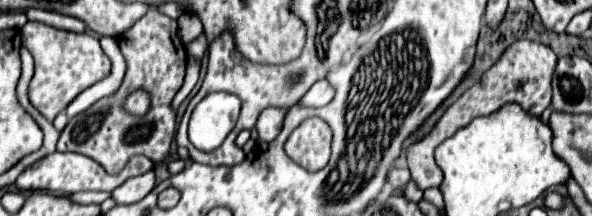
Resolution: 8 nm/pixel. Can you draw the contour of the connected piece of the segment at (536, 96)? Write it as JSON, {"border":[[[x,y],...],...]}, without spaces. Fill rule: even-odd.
{"border":[[[516,40],[514,44],[510,44],[500,56],[500,60],[482,74],[482,80],[474,84],[472,88],[468,88],[452,106],[448,106],[442,118],[436,122],[436,126],[420,142],[414,142],[412,146],[406,148],[406,158],[408,158],[410,172],[412,172],[412,180],[416,180],[416,184],[422,190],[430,186],[440,186],[442,172],[434,160],[434,148],[442,144],[446,138],[450,138],[458,128],[468,126],[476,116],[490,116],[492,112],[496,112],[498,108],[510,102],[522,106],[522,110],[526,110],[532,116],[542,116],[542,112],[550,106],[552,74],[556,68],[556,60],[558,58],[552,52],[552,48],[548,48],[542,42]]]}

